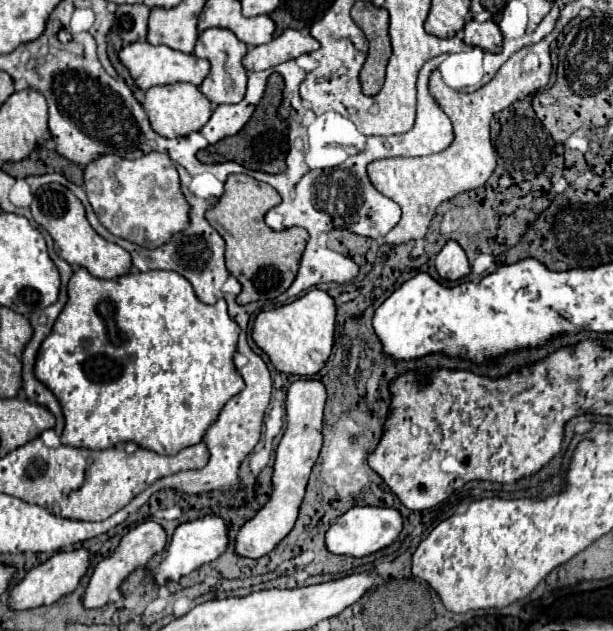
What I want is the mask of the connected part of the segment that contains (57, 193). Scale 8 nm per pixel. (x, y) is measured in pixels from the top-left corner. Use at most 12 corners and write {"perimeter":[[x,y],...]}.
{"perimeter":[[60,184],[34,192],[34,220],[56,254],[96,278],[128,274],[130,254],[96,236]]}

